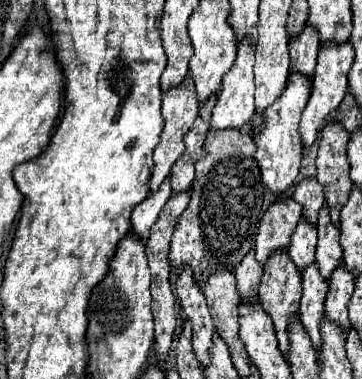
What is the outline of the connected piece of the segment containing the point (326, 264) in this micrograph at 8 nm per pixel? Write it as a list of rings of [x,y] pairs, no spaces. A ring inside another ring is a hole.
[[[323,205],[319,211],[319,223],[317,223],[317,267],[321,271],[321,277],[325,281],[331,279],[331,273],[341,265],[343,249],[339,243],[339,229],[329,219],[329,207]]]

